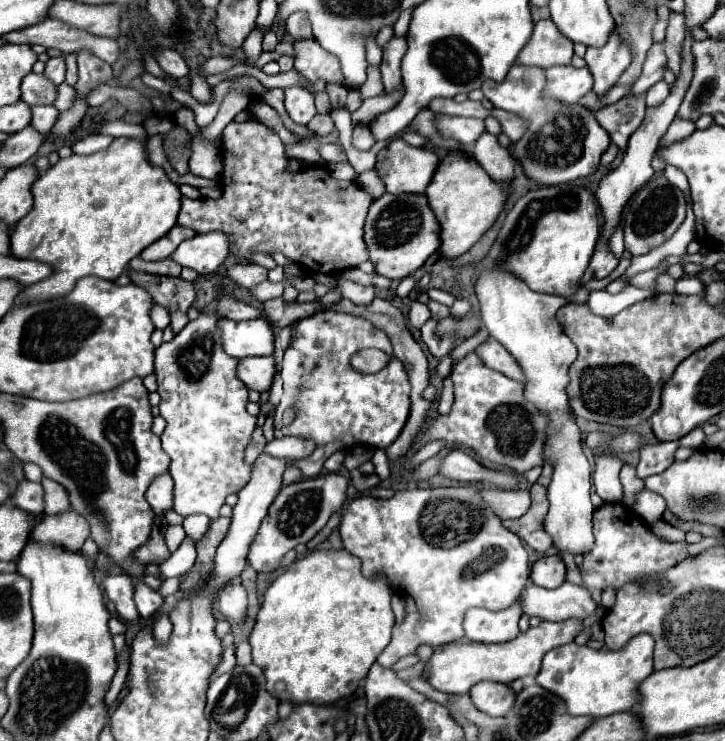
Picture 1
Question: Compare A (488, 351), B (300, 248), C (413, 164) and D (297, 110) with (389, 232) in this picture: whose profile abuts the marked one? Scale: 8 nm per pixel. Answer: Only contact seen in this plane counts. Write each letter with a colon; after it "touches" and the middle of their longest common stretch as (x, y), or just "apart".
A: apart
B: touches (363, 231)
C: touches (404, 192)
D: apart

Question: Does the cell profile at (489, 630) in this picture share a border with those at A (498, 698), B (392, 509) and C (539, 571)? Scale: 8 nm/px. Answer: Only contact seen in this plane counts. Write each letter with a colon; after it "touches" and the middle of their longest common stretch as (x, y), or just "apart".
A: apart
B: touches (485, 609)
C: apart

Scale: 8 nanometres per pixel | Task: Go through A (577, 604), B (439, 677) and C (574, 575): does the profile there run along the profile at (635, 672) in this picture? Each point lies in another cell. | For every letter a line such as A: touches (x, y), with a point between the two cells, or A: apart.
A: apart
B: touches (546, 653)
C: apart

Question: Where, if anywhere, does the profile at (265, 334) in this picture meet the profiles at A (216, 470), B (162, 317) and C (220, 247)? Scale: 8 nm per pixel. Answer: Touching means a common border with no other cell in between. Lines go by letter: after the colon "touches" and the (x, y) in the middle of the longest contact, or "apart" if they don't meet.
A: touches (223, 344)
B: apart
C: apart

